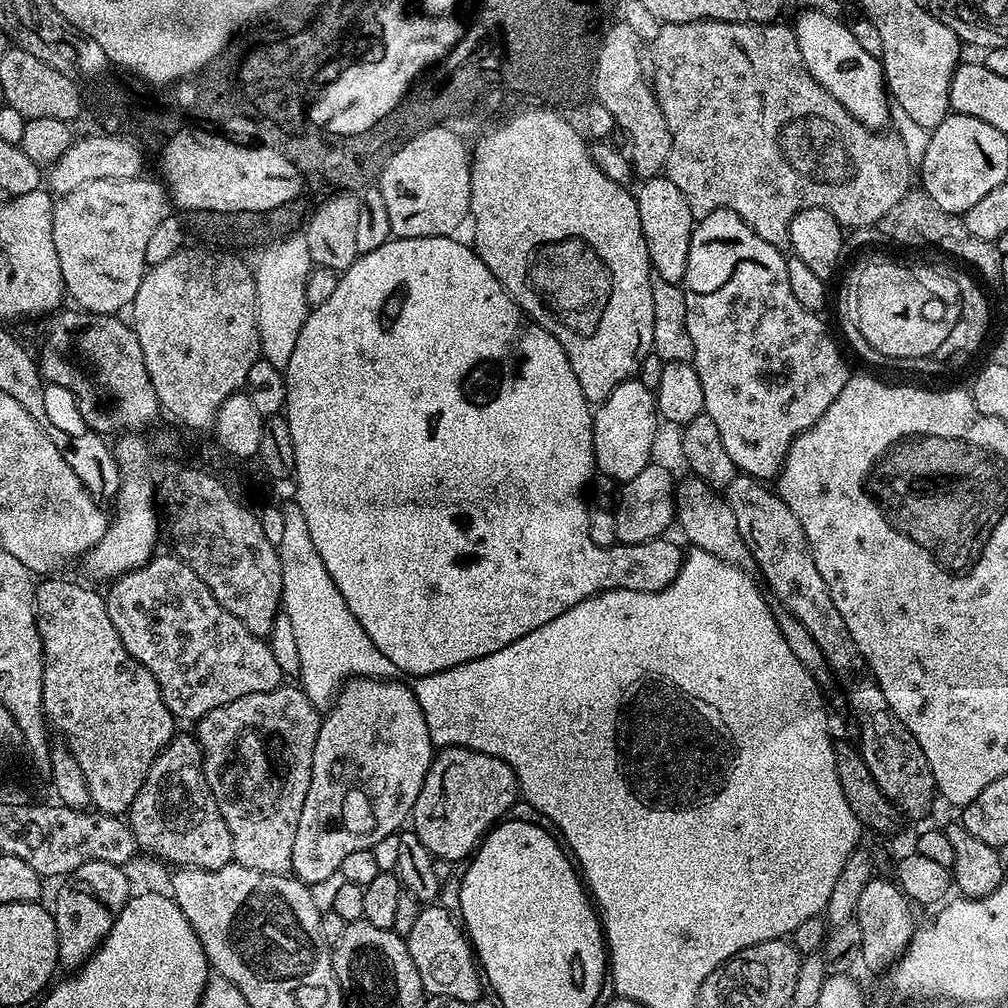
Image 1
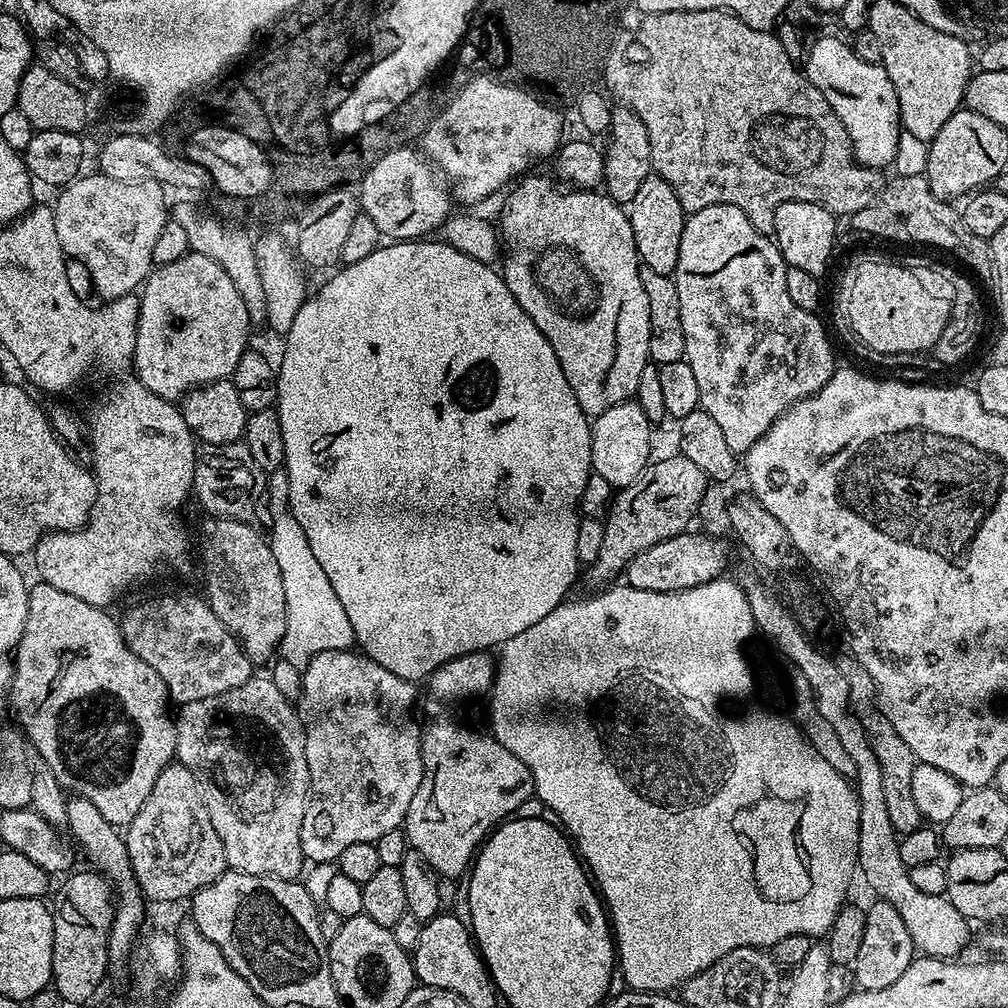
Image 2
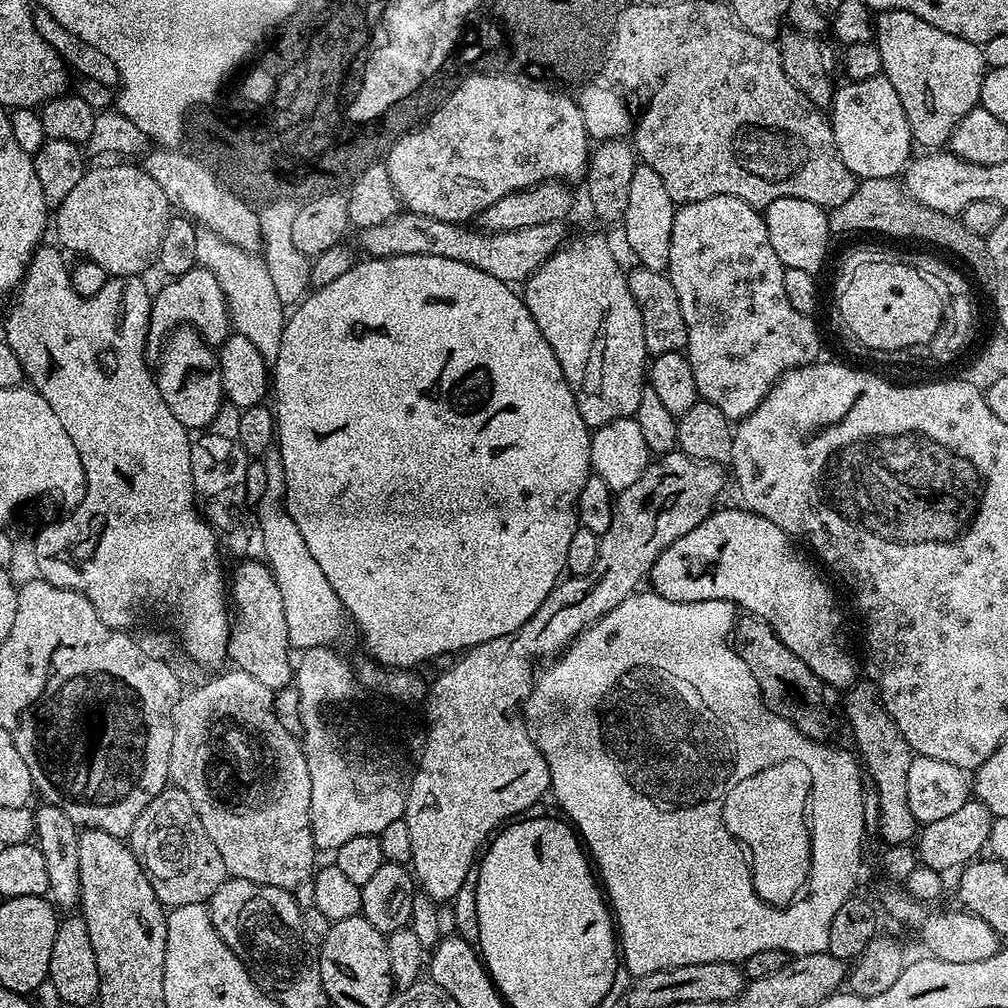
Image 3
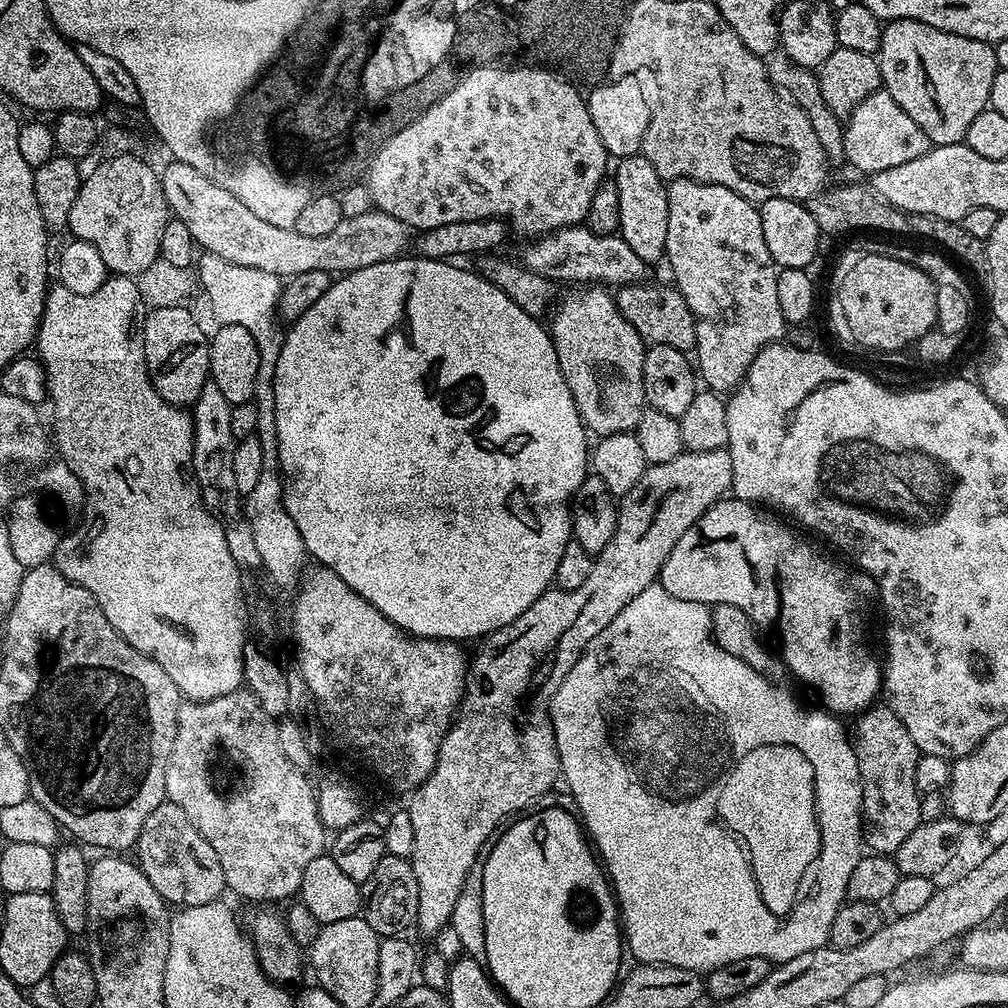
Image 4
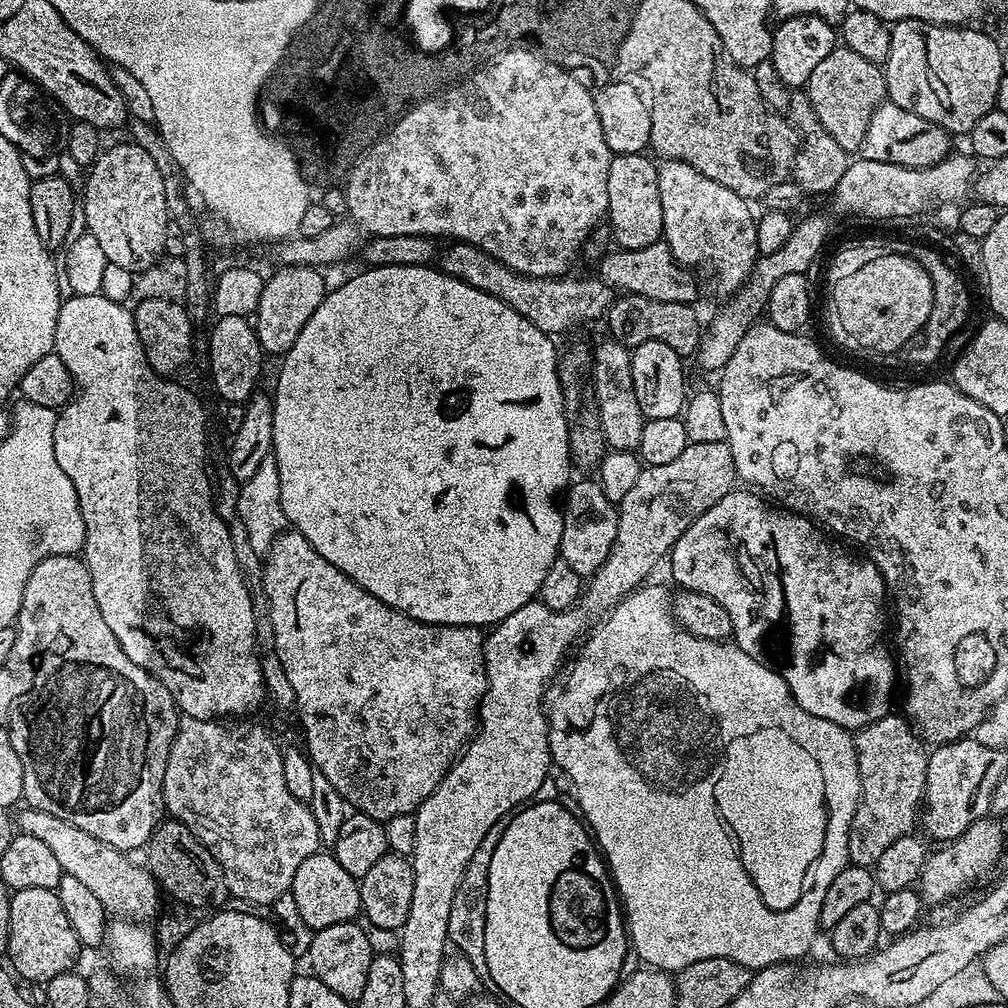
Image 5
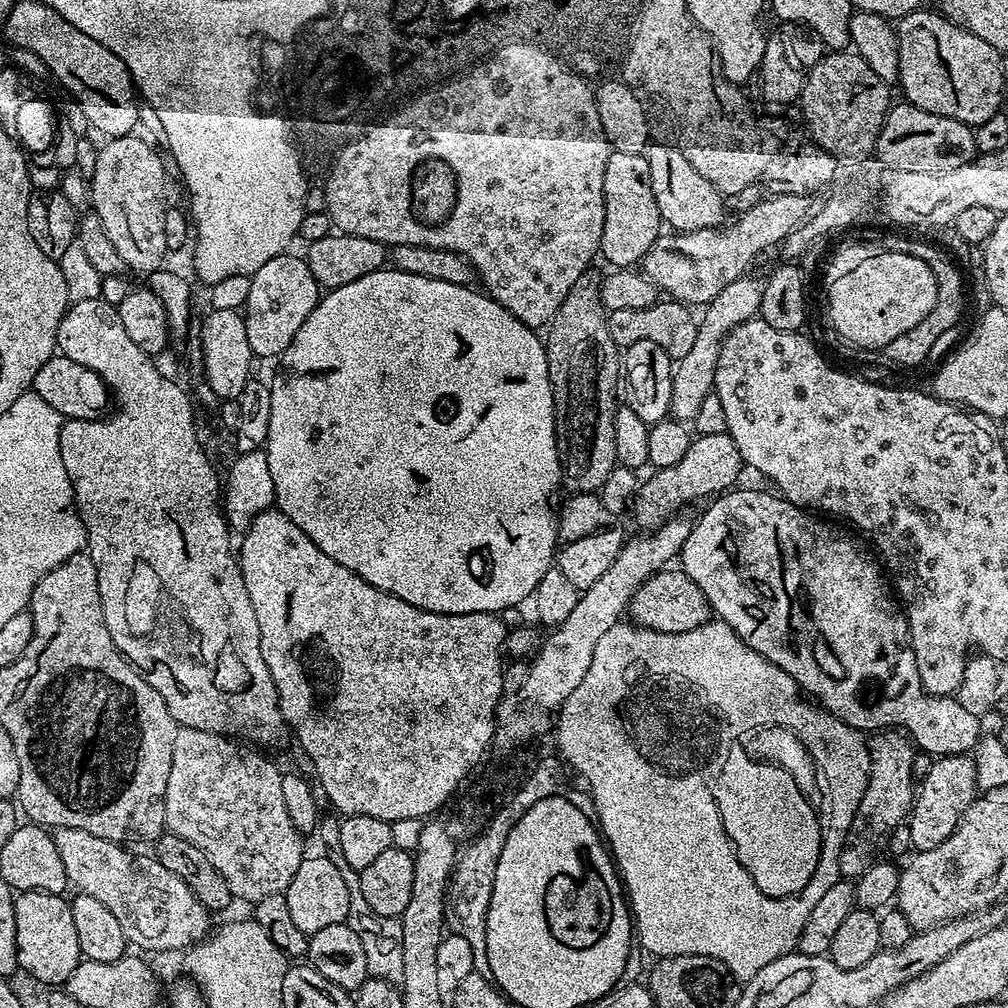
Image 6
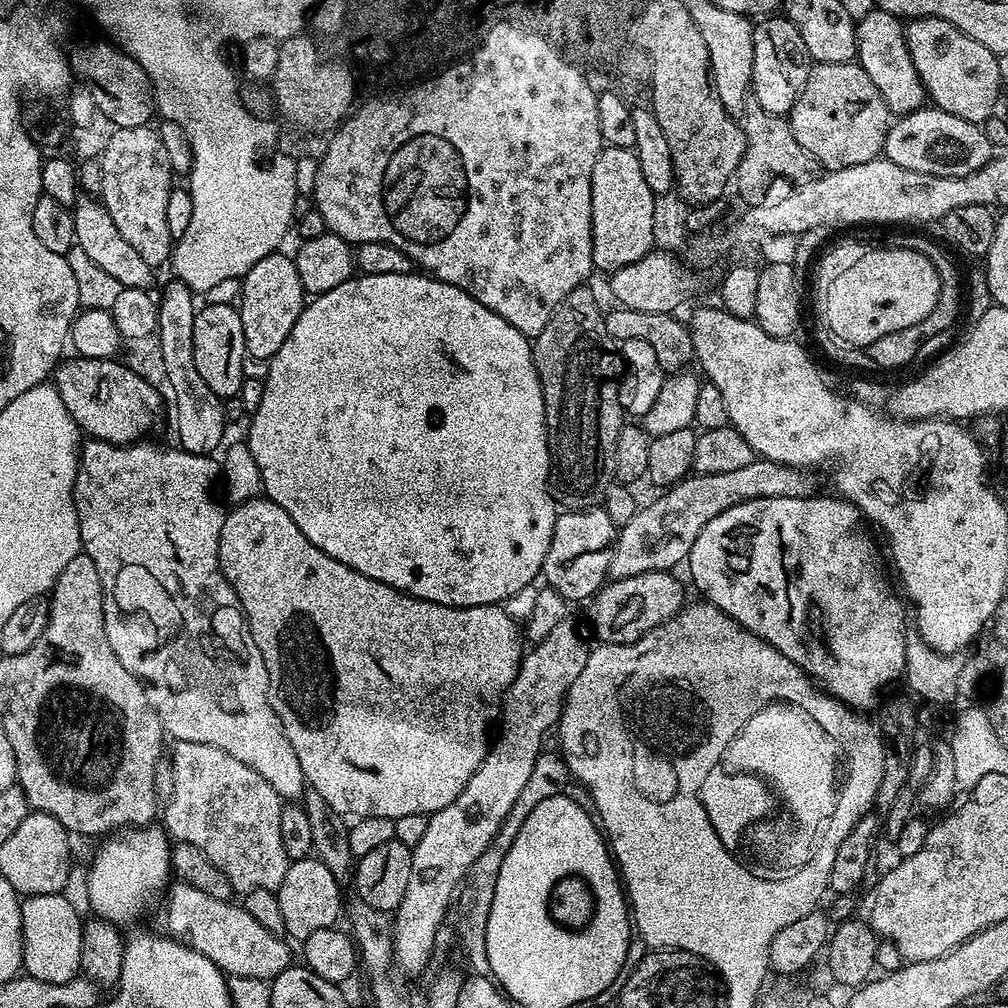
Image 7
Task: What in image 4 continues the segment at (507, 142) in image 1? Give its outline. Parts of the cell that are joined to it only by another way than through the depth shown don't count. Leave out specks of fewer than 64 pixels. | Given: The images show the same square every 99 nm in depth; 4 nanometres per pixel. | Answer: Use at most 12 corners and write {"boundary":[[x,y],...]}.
{"boundary":[[604,286],[550,335],[585,429],[635,433],[646,345]]}

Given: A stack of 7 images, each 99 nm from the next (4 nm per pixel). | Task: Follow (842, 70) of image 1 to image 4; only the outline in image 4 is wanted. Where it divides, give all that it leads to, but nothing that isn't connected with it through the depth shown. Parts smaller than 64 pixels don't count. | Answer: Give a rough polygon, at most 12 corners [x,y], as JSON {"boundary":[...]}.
{"boundary":[[883,90],[844,124],[844,159],[873,174],[926,154],[926,134]]}

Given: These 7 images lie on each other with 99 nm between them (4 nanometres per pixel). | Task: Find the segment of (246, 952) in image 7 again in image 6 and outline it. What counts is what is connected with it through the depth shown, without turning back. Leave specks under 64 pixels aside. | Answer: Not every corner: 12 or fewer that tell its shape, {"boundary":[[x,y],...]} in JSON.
{"boundary":[[86,830],[54,846],[135,949],[180,952],[212,914],[155,855]]}

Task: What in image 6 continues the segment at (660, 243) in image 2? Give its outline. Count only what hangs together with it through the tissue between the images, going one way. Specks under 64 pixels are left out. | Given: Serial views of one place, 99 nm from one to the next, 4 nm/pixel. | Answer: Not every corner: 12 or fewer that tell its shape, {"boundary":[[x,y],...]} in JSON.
{"boundary":[[609,151],[599,255],[639,265],[662,232],[644,155]]}

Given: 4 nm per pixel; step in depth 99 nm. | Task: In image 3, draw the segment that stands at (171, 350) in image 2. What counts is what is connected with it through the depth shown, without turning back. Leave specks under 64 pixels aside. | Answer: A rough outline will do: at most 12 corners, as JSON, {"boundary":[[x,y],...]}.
{"boundary":[[210,270],[171,277],[152,297],[148,352],[173,328],[219,346],[226,298]]}

